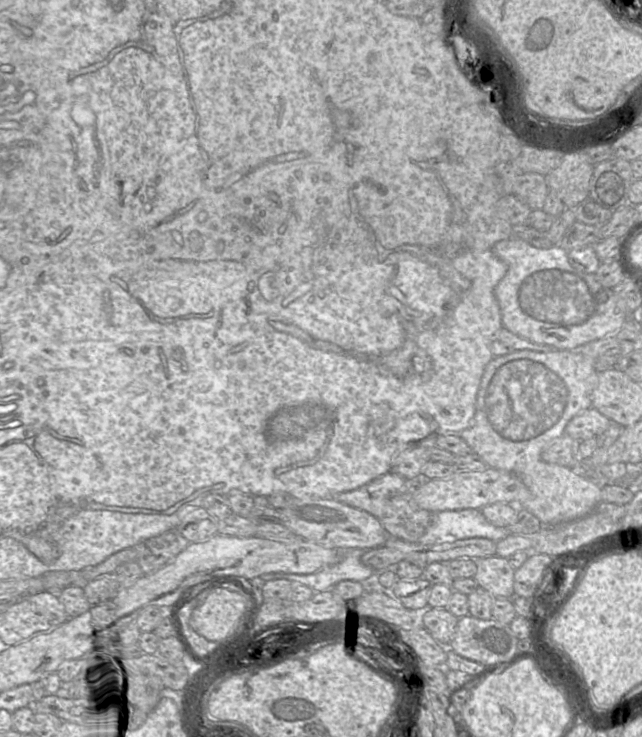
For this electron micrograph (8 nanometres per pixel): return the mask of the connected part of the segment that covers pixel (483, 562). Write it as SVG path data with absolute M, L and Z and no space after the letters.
M494 555L477 559L474 579L493 597L514 598L514 572L507 558Z

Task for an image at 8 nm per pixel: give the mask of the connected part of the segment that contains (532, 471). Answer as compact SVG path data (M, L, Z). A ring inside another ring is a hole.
M519 350L493 357L482 375L473 423L458 434L473 453L483 459L487 467L511 472L522 480L529 489L529 499L518 508L534 514L543 526L564 524L583 518L602 502L601 485L597 481L580 475L575 469L547 463L541 458L543 448L551 440L565 434L568 422L592 407L592 392L598 383L598 374L593 360L580 351Z

